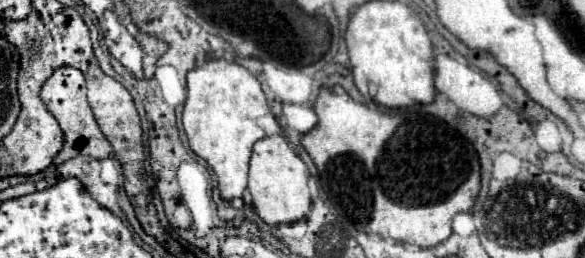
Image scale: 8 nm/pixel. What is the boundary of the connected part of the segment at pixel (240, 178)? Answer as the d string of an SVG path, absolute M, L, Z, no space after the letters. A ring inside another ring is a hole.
M224 58L206 60L200 68L188 72L188 98L182 112L182 124L192 152L212 166L218 178L220 196L226 202L242 198L242 192L248 186L252 146L264 138L258 118L268 112L260 82L240 64L226 62Z

